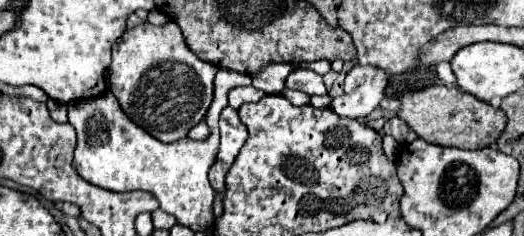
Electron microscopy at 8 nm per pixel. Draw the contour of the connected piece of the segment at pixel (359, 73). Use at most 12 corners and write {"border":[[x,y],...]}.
{"border":[[354,66],[344,94],[330,108],[338,116],[366,118],[384,98],[388,76]]}

